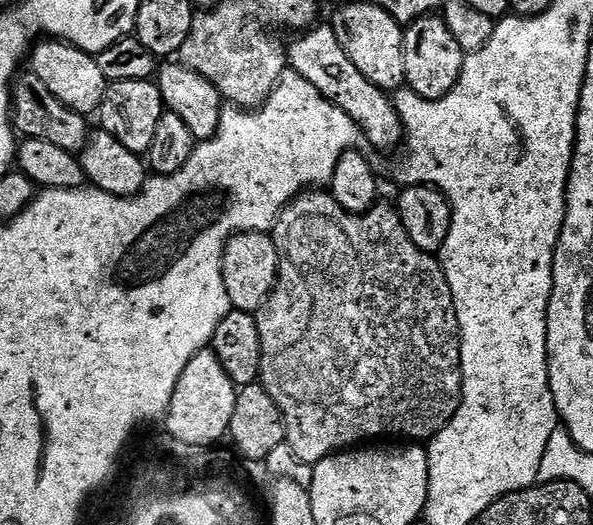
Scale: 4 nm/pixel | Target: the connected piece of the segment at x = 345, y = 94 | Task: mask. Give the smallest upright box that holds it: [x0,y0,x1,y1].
[287,23,405,149]

